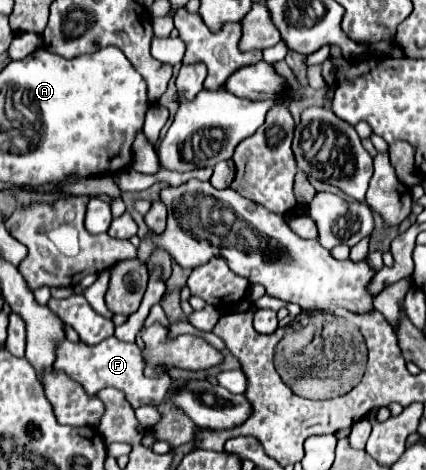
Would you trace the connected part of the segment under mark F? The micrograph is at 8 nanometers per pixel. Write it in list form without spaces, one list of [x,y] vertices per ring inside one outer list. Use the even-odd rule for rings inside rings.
[[[111,336],[95,346],[89,346],[85,342],[73,344],[73,342],[65,340],[59,346],[53,368],[65,370],[67,376],[71,376],[75,382],[79,382],[87,394],[97,394],[99,390],[111,386],[111,388],[125,392],[125,396],[133,404],[133,408],[139,408],[145,404],[159,406],[169,398],[171,378],[167,374],[163,374],[159,378],[147,378],[147,376],[143,376],[143,364],[145,364],[145,360],[143,360],[137,344],[127,344],[127,342],[121,342],[115,336]]]

